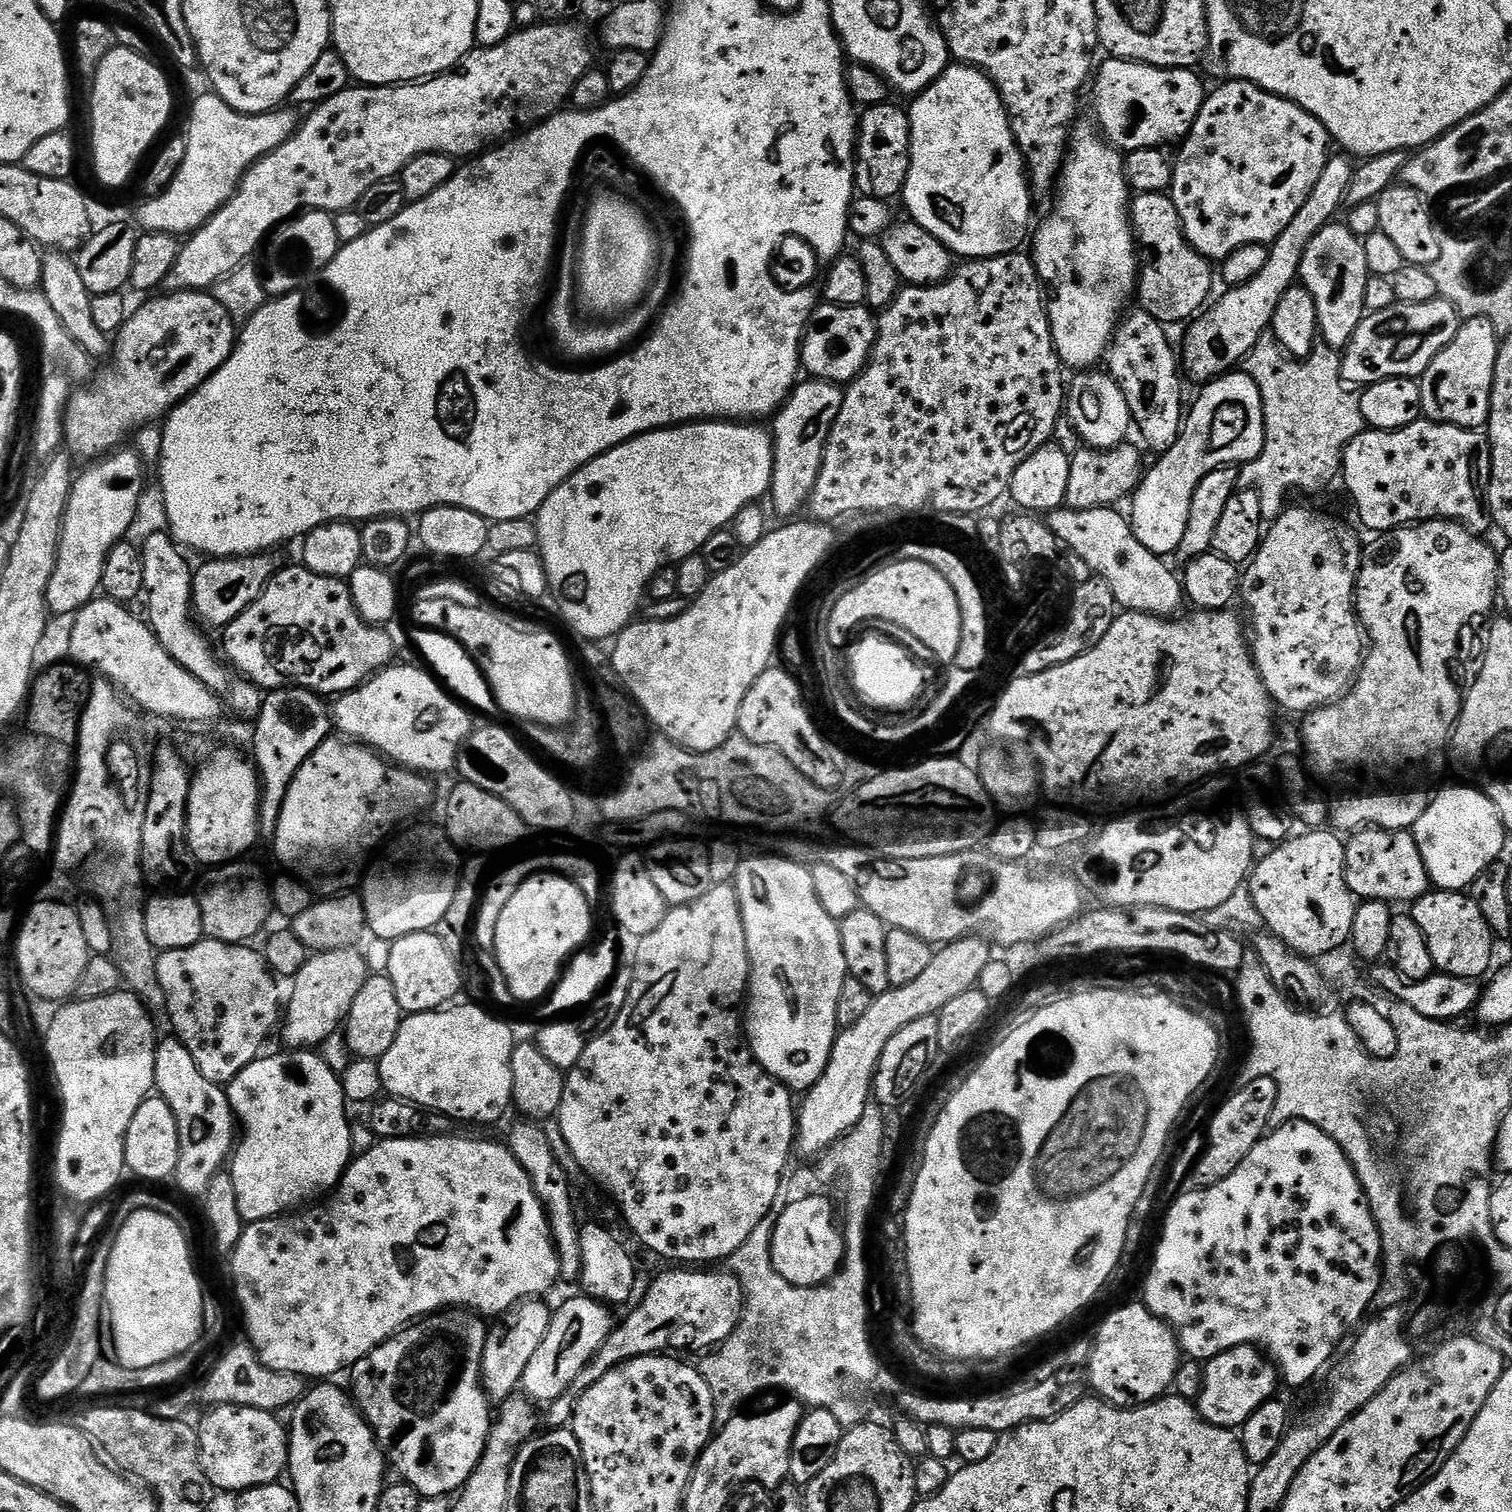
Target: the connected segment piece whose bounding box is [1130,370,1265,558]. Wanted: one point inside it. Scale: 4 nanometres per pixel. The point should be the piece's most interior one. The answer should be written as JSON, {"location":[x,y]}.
{"location":[1225,427]}

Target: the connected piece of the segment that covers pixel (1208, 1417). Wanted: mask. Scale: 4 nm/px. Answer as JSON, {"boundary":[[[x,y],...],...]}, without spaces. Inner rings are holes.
{"boundary":[[[1250,1344],[1218,1354],[1203,1365],[1203,1372],[1198,1411],[1206,1423],[1219,1428],[1239,1429],[1263,1403],[1277,1395],[1278,1369],[1275,1363],[1261,1349]]]}

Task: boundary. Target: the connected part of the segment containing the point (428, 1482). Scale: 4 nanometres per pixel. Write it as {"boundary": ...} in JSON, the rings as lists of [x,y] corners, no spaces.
{"boundary":[[[445,1310],[435,1316],[425,1316],[423,1320],[409,1324],[408,1327],[391,1336],[382,1346],[378,1346],[365,1360],[359,1360],[350,1369],[352,1375],[351,1395],[354,1403],[360,1409],[368,1425],[372,1427],[372,1433],[376,1435],[376,1441],[380,1444],[380,1451],[384,1453],[387,1463],[396,1467],[396,1476],[404,1480],[410,1486],[419,1490],[421,1497],[447,1497],[449,1494],[456,1494],[463,1489],[464,1483],[470,1478],[470,1474],[478,1466],[478,1462],[484,1453],[484,1447],[488,1441],[488,1435],[494,1423],[494,1412],[490,1407],[488,1393],[485,1392],[480,1375],[482,1366],[482,1354],[486,1342],[490,1338],[490,1332],[484,1329],[485,1321],[479,1315],[469,1314],[464,1310]]]}

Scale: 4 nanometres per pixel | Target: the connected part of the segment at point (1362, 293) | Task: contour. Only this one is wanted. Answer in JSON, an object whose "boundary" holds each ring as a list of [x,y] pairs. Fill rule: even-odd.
{"boundary":[[[1347,223],[1327,224],[1306,246],[1300,263],[1299,283],[1314,298],[1316,326],[1323,343],[1332,350],[1343,350],[1365,318],[1366,282],[1370,273],[1366,266],[1364,241],[1348,228]]]}

